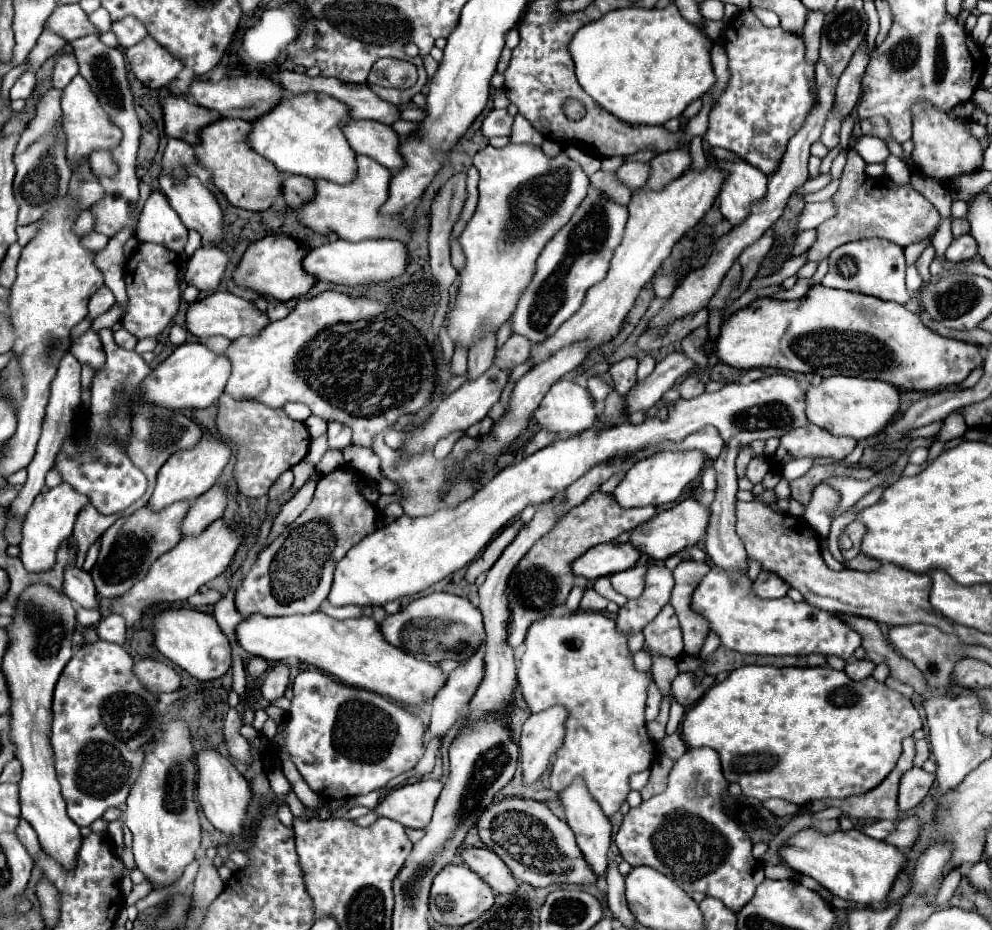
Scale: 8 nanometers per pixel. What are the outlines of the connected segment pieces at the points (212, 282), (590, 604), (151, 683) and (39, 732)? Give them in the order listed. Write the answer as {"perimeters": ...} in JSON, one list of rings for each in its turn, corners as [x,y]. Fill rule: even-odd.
{"perimeters":[[[[203,246],[199,248],[187,262],[185,284],[195,286],[199,292],[213,292],[217,290],[225,268],[227,268],[227,254],[217,246]]],[[[587,588],[583,594],[583,600],[579,604],[579,610],[589,610],[589,612],[617,612],[619,606],[615,602],[609,602],[607,598],[599,596],[593,588]]],[[[151,658],[135,662],[133,672],[137,674],[143,688],[153,694],[175,692],[181,686],[181,676],[171,666],[157,662],[157,660],[151,660]]],[[[45,582],[29,584],[17,600],[13,622],[5,626],[9,646],[1,666],[11,694],[11,742],[15,742],[15,758],[23,766],[23,776],[19,782],[21,816],[37,832],[41,848],[69,870],[75,868],[81,832],[65,812],[65,800],[55,776],[55,760],[51,750],[51,700],[57,678],[73,656],[75,626],[75,606],[71,598],[67,598],[61,590],[47,586]]]]}

